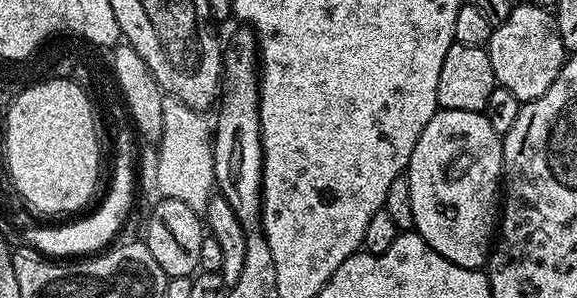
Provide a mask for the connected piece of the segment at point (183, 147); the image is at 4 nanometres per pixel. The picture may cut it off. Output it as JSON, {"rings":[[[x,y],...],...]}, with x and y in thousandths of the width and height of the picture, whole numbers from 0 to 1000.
{"rings":[[[302,336],[284,339],[282,349],[282,440],[289,450],[286,463],[286,530],[293,530],[293,664],[298,658],[310,658],[310,671],[321,685],[328,685],[328,698],[352,711],[359,701],[360,671],[369,661],[369,641],[374,634],[373,617],[373,493],[369,487],[369,423],[364,406],[357,409],[354,386],[347,372],[328,362],[319,342],[307,342],[307,362],[303,362]]]}

